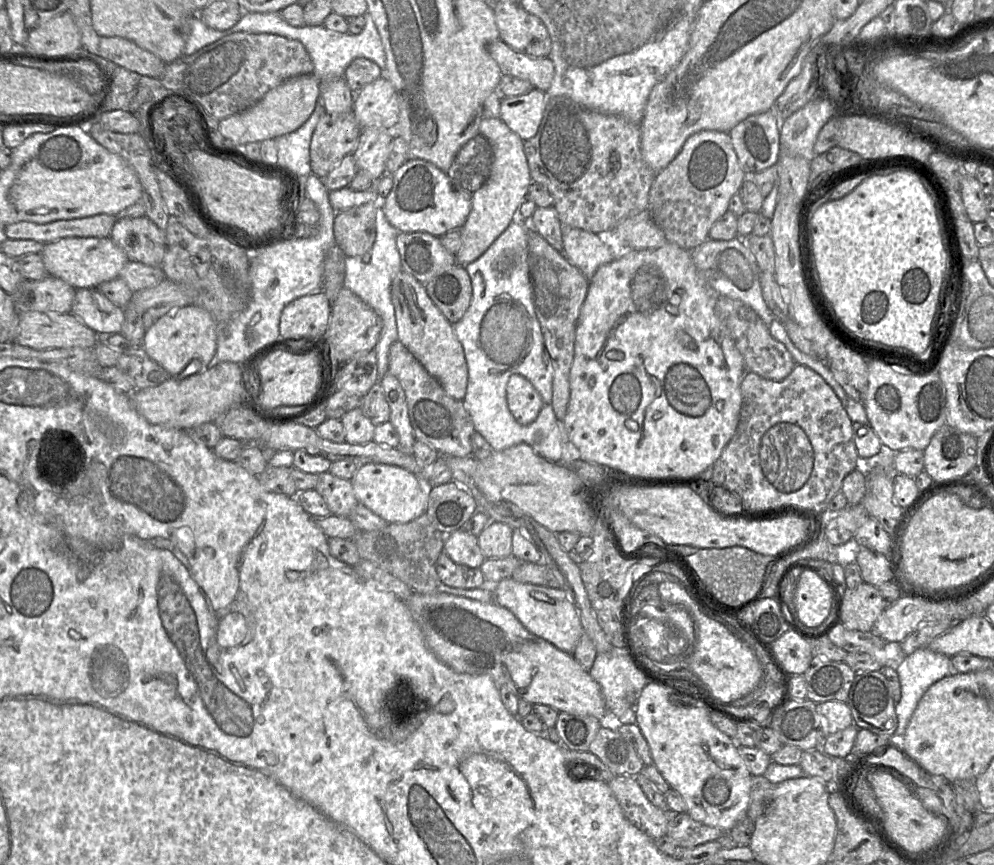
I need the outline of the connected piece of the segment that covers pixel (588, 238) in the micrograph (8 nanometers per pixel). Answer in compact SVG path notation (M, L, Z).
M561 224L563 255L590 280L596 270L634 249L621 249L615 253L602 240L600 234L587 232Z

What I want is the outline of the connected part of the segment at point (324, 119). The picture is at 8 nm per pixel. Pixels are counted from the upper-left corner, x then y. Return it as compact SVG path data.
M323 112L310 143L311 171L325 177L346 155L356 149L362 127L352 112L328 114Z

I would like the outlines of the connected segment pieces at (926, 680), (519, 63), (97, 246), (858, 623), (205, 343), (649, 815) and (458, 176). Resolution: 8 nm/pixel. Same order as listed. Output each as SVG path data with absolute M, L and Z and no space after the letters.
M920 648L906 656L896 668L901 695L895 704L897 727L893 740L901 741L907 724L923 694L935 682L952 672L951 657Z
M497 39L488 51L505 76L513 76L530 82L533 88L547 91L552 84L555 67L549 57L533 58Z
M67 237L44 244L39 253L50 276L59 278L75 289L97 288L100 284L119 277L129 261L126 253L111 237Z
M866 582L854 589L847 587L840 598L842 624L850 630L873 631L885 608L886 601L878 588Z
M189 305L178 308L161 318L145 332L142 348L174 379L184 379L204 373L215 358L217 322L203 308Z
M617 775L608 785L633 825L652 839L667 835L669 814L649 801L634 777Z
M478 134L460 148L447 175L457 188L473 193L486 182L492 162L491 145Z

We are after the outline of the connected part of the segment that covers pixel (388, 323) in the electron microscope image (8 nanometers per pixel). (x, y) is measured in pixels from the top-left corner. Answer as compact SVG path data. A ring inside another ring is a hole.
M382 206L375 210L376 237L368 254L363 257L345 257L344 287L351 290L368 304L381 318L382 331L374 350L377 355L377 371L380 379L388 372L389 350L398 340L395 310L391 299L391 283L402 270L401 258L396 245L398 230L387 220Z

